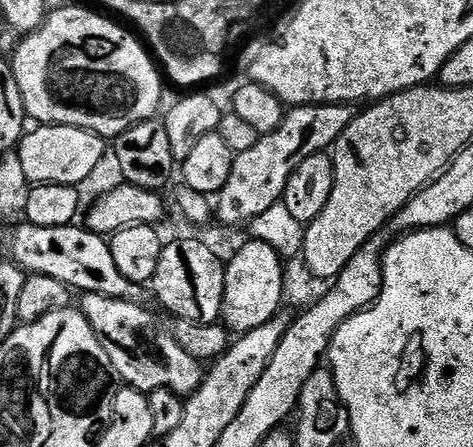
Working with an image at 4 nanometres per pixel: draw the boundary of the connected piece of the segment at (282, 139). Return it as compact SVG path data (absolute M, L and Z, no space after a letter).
M301 104L285 111L284 120L273 132L265 132L251 150L232 157L230 178L214 200L214 216L228 228L243 229L247 221L258 218L270 206L284 199L290 174L310 158L310 154L328 152L358 114L351 104Z

